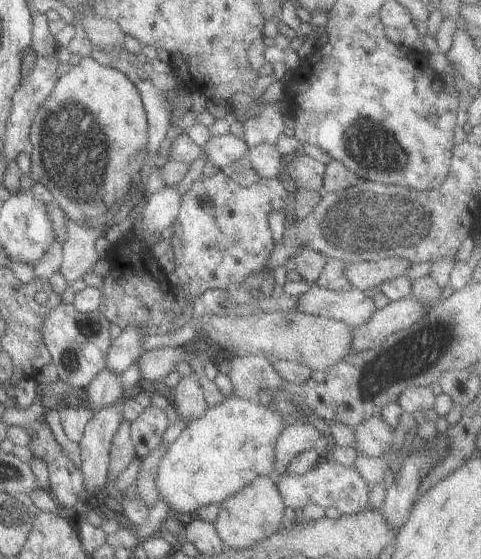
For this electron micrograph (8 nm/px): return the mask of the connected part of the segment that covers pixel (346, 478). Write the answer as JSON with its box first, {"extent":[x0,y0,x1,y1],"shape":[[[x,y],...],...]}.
{"extent":[274,457,369,514],"shape":[[[322,457],[319,463],[304,474],[298,476],[283,474],[274,477],[275,487],[282,499],[282,504],[293,511],[309,504],[317,504],[322,508],[332,508],[340,514],[356,514],[367,508],[369,488],[353,467],[344,467],[334,460]]]}

